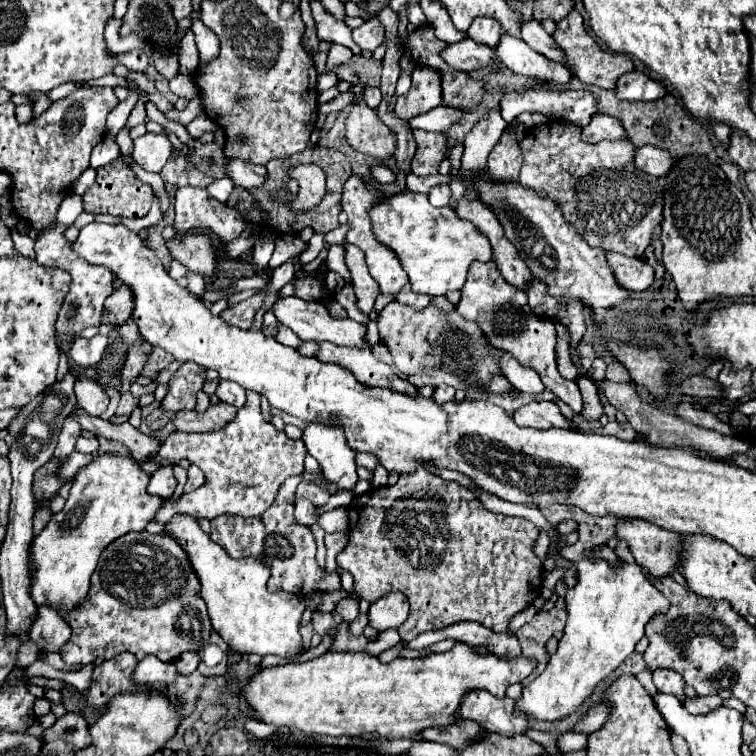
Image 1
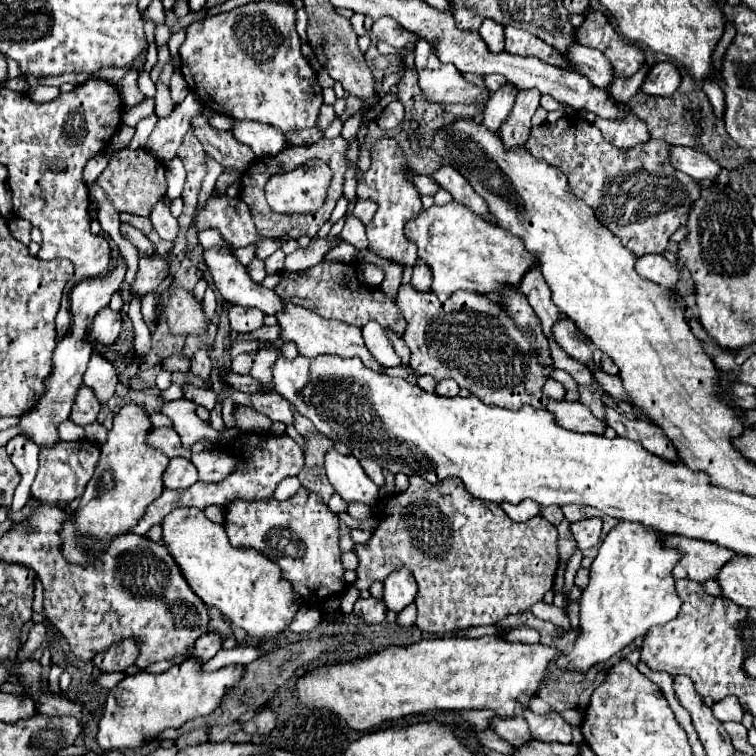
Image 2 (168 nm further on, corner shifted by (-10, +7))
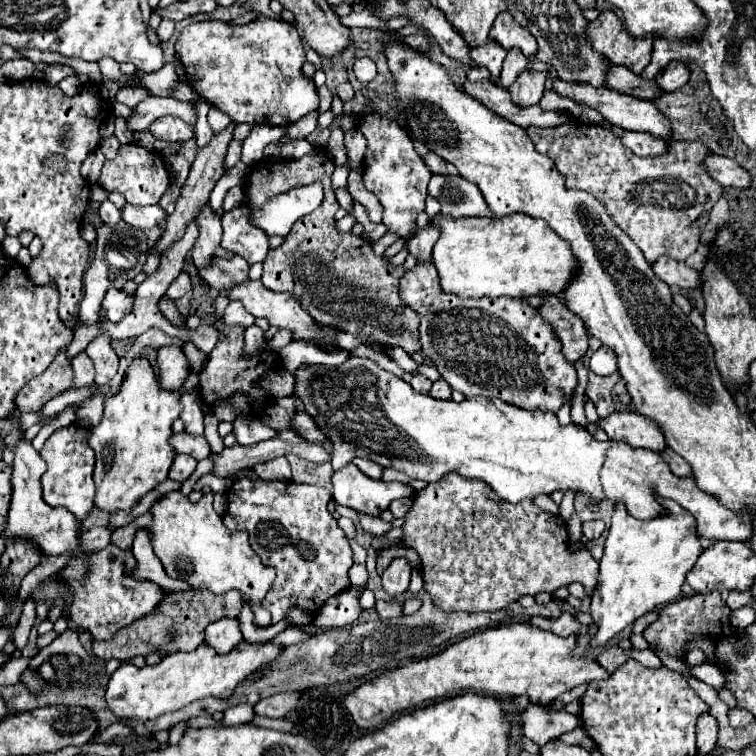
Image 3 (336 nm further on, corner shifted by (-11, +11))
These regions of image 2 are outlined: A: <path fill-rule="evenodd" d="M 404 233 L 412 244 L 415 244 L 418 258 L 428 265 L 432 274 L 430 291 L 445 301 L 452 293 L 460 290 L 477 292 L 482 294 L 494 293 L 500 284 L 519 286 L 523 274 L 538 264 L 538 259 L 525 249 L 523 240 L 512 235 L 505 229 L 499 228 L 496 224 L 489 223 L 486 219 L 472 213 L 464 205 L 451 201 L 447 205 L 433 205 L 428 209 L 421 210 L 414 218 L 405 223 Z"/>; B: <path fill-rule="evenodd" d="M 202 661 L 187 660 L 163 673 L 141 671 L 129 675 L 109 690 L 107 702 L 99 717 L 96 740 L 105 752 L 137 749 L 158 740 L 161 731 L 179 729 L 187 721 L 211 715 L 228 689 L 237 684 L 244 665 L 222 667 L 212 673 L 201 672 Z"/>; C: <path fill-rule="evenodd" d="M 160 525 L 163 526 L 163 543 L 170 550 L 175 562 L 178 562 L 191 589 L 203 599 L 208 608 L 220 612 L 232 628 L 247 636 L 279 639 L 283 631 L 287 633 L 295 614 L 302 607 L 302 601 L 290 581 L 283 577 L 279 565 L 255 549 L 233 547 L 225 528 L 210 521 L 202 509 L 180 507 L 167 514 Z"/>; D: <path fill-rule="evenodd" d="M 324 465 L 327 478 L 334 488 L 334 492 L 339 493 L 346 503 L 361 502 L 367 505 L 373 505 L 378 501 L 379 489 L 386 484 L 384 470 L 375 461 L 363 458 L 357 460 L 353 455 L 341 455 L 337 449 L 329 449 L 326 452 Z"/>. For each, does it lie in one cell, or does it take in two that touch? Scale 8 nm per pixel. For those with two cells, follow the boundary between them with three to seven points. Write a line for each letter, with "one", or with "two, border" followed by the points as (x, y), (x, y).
A: one
B: one
C: one
D: two, border (360, 461), (360, 466), (364, 472), (380, 486)

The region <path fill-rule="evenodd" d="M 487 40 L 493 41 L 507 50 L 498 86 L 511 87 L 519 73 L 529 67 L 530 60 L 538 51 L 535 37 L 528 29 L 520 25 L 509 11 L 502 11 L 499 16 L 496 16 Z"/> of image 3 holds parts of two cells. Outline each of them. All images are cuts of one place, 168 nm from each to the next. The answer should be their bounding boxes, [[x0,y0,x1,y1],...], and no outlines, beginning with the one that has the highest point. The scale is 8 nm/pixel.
[[487,11,538,60],[498,46,530,88]]

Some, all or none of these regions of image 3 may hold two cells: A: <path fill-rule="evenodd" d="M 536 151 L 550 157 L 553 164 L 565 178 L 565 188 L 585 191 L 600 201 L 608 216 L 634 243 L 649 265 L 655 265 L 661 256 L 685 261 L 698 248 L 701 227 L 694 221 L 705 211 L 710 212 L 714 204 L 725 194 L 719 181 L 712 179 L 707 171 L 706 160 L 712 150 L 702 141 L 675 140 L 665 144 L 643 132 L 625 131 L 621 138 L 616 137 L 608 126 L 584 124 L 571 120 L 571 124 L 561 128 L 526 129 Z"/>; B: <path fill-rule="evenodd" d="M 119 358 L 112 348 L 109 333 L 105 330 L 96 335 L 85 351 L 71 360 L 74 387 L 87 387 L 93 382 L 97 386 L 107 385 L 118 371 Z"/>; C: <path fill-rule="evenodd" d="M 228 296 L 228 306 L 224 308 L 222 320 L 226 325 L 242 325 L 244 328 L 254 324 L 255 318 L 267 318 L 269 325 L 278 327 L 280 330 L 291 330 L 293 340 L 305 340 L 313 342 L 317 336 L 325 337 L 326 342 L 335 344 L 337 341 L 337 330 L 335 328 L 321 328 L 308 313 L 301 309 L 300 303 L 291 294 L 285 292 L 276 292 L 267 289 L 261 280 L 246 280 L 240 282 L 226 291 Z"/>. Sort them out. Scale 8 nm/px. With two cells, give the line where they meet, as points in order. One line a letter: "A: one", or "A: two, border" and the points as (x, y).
A: two, border (621, 138), (620, 140), (638, 156), (662, 155), (666, 152), (669, 144)
B: two, border (85, 351), (92, 361), (94, 381)
C: two, border (229, 301), (237, 299), (255, 317)

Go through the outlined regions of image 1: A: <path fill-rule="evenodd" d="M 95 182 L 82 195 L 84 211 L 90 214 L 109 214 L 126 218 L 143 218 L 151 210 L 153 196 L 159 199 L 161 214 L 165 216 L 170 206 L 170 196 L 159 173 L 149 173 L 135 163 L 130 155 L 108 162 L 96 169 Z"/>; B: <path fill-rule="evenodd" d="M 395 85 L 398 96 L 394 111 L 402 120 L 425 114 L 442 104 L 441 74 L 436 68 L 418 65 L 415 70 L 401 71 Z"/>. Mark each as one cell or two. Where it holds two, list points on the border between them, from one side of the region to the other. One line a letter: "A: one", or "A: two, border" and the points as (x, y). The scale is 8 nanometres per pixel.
A: two, border (120, 156), (129, 164), (138, 177), (149, 184), (154, 194)
B: two, border (413, 72), (410, 75), (411, 83), (409, 89), (398, 96)

